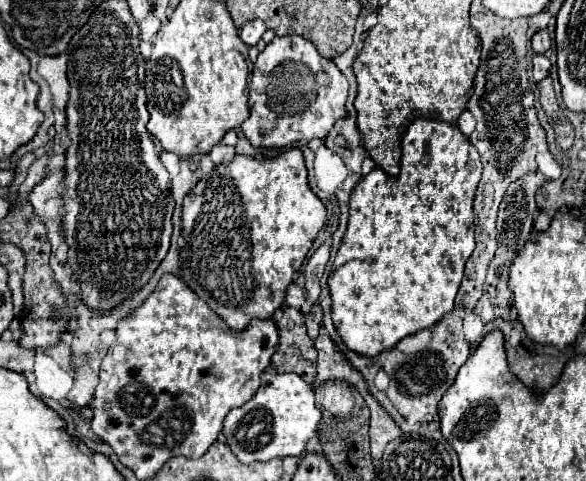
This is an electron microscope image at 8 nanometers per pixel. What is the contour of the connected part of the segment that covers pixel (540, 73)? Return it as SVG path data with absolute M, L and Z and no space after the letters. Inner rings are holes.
M536 54L532 62L534 62L534 82L540 82L550 70L550 60L544 54Z

